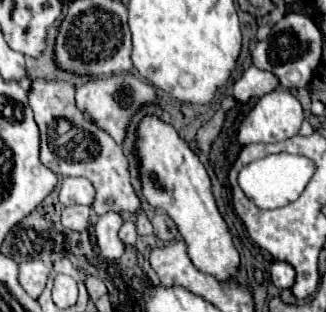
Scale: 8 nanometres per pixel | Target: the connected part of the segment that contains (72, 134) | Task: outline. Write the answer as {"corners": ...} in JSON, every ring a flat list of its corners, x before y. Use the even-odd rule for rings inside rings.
{"corners":[[34,78,28,90,28,100,34,110,34,120,40,128,42,150,40,160,58,176,82,176,88,178,96,188,96,200,92,208,96,214,106,212,128,212,140,214,140,234,152,234,152,224,142,210,142,202,132,188,128,158,124,156,122,146,118,146,112,136,100,130,92,120,88,120,74,102,74,86,66,80,46,80]]}

